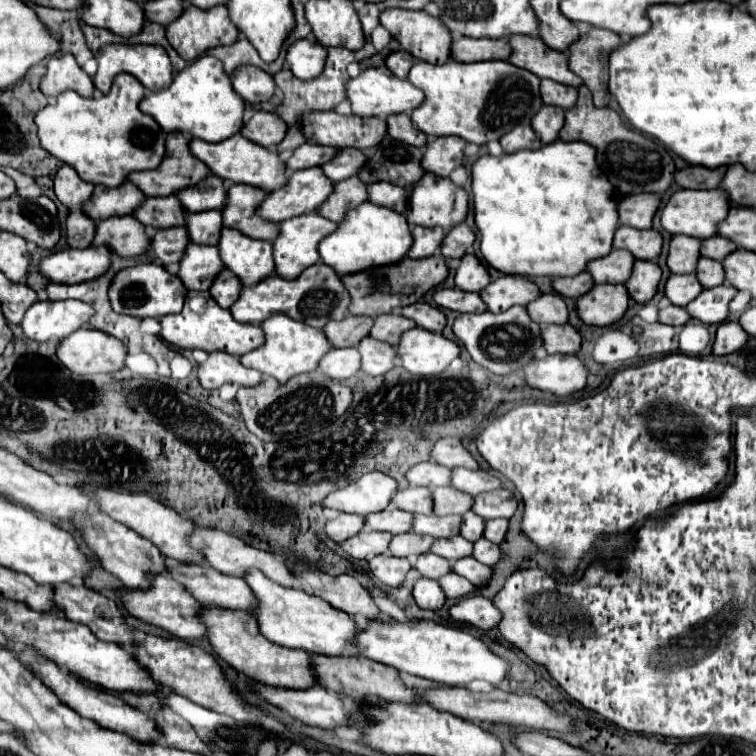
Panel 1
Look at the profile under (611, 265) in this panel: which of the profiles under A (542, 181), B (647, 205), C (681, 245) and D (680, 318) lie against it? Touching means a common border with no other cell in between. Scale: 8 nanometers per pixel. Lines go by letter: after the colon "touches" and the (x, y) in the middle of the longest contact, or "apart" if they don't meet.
A: touches (598, 258)
B: apart
C: apart
D: apart

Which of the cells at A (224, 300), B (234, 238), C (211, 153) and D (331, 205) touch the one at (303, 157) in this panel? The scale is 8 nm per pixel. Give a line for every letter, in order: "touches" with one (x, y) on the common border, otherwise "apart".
A: apart
B: apart
C: touches (286, 165)
D: apart

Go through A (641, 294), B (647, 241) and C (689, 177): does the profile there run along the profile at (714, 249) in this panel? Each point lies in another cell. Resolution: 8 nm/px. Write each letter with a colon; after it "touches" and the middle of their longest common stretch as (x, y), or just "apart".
A: apart
B: apart
C: apart

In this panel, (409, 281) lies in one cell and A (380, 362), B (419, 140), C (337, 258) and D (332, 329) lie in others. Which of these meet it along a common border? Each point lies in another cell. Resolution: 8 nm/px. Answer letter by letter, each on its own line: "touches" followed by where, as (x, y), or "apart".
A: apart
B: apart
C: touches (374, 267)
D: touches (361, 315)

